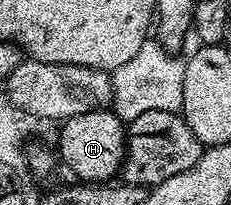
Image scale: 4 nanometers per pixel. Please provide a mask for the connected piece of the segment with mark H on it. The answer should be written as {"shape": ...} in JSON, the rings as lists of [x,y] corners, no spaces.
{"shape":[[[103,109],[92,113],[80,113],[61,124],[62,132],[58,135],[59,156],[66,158],[66,163],[79,176],[79,180],[95,185],[113,180],[122,170],[122,160],[126,158],[127,124],[113,110]]]}

